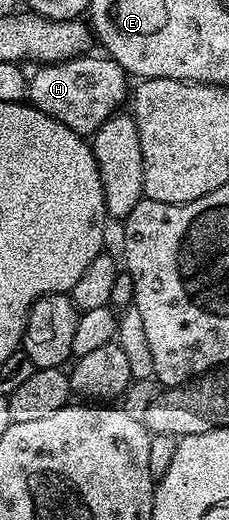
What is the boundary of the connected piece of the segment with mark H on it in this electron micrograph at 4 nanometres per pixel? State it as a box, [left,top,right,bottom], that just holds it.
[27,55,130,139]

